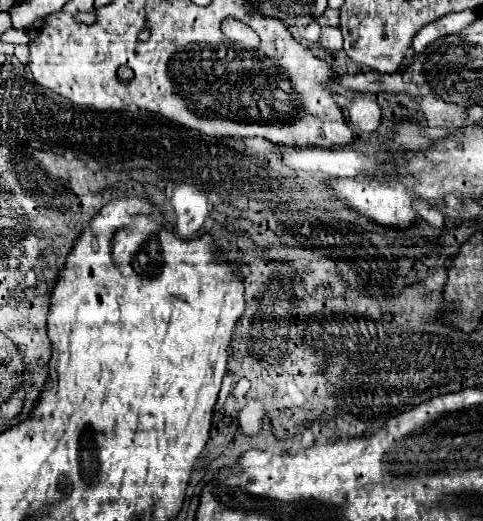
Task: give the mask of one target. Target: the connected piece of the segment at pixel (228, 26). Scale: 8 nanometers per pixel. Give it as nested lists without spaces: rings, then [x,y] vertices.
[[[225,20],[223,32],[227,32],[227,36],[231,36],[231,40],[235,40],[237,44],[241,44],[245,48],[253,48],[253,50],[259,48],[259,36],[245,24],[239,24],[237,20]]]

